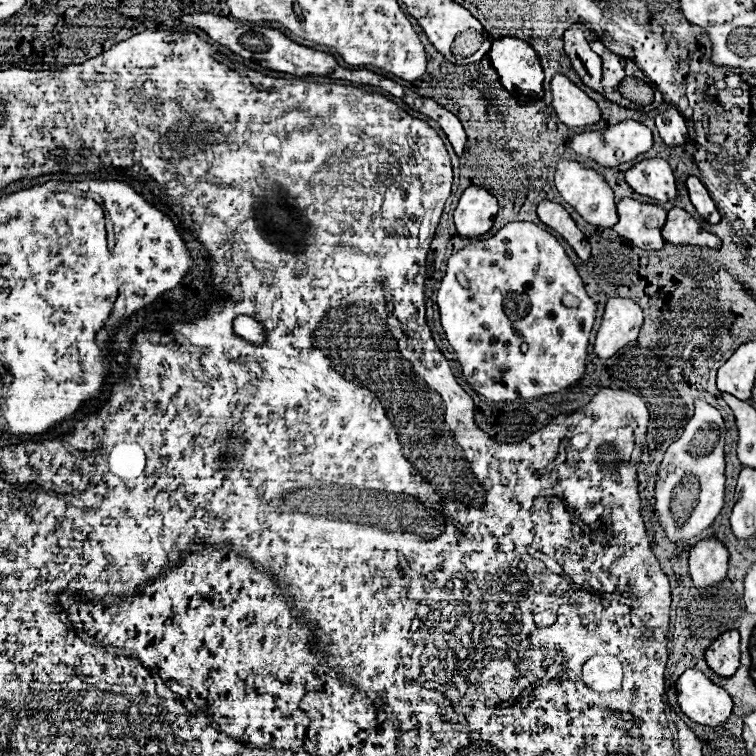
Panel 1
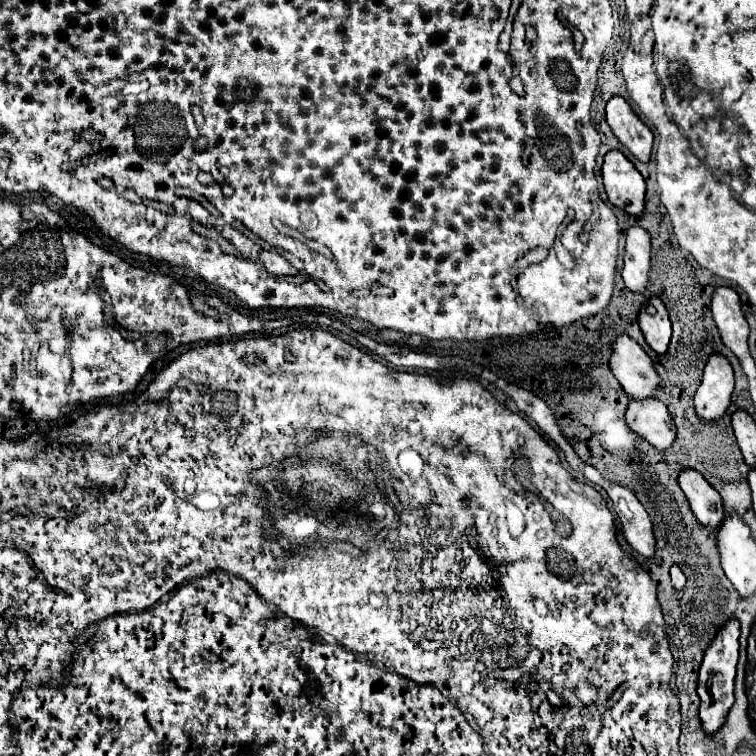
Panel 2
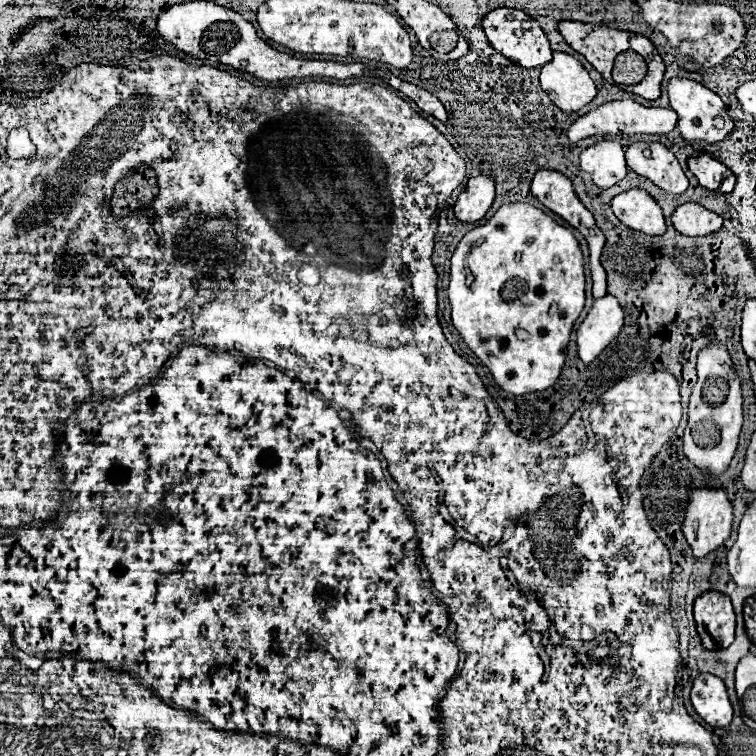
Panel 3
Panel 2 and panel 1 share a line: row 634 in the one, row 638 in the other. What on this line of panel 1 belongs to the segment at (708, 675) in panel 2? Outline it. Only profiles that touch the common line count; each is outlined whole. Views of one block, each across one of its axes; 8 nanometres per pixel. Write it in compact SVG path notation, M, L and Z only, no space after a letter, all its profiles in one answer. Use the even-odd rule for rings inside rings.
M736 630L720 634L706 650L706 662L708 666L724 676L730 678L736 668L740 666L740 636Z

